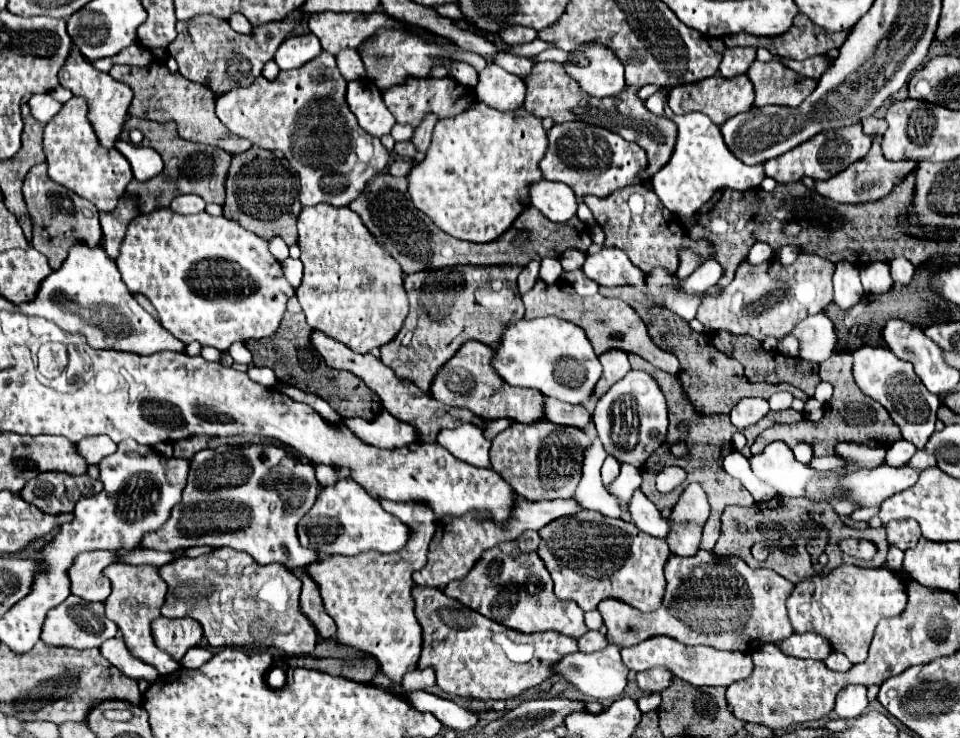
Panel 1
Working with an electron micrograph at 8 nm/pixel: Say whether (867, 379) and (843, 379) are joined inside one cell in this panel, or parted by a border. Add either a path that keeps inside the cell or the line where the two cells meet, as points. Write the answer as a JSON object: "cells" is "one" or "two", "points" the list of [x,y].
{"cells":"two","points":[[851,352],[856,385],[868,397],[880,403],[888,411],[892,421],[899,427],[901,438]]}

